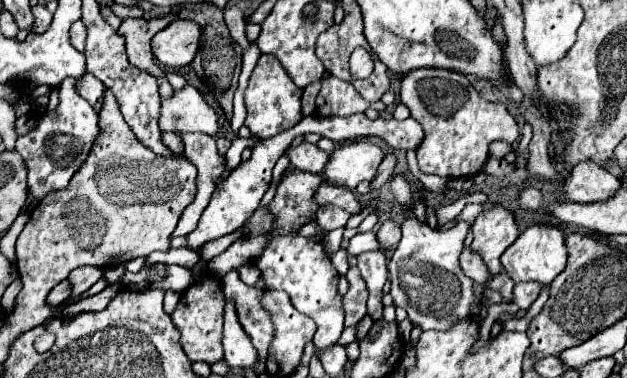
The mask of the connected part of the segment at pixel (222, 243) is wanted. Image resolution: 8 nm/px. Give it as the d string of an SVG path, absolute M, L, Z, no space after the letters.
M241 228L241 230L239 229L227 236L208 242L203 246L203 250L201 250L201 258L207 261L212 260L215 256L227 250L233 242L240 238L243 232L244 230Z

